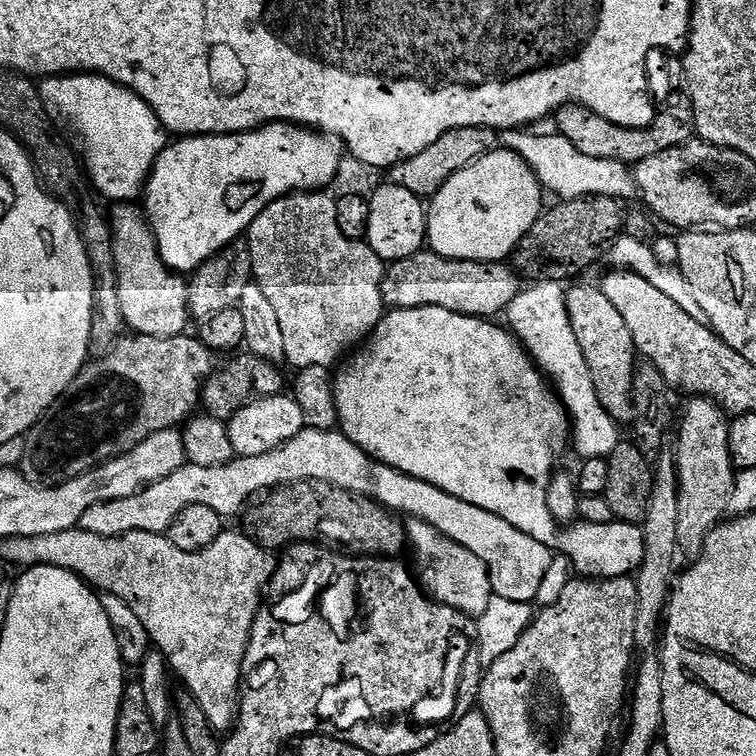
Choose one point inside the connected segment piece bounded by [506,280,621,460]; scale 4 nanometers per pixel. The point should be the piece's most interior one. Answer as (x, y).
(538, 318)

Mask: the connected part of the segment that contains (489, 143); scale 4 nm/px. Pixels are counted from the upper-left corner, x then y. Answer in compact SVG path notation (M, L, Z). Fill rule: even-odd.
M482 126L455 128L442 134L442 138L438 138L438 142L430 142L430 146L426 146L426 150L407 157L396 170L400 172L391 173L393 176L390 176L390 180L393 184L406 186L406 190L410 190L410 194L421 198L431 198L436 195L438 190L442 190L442 186L446 186L446 182L450 182L450 178L454 178L454 174L458 174L458 170L466 170L466 166L470 166L481 160L486 154L496 151L497 147L497 129Z

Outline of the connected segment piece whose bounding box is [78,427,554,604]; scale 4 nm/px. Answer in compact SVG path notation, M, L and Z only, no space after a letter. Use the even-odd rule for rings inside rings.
M309 427L290 438L290 442L281 448L266 454L233 458L222 466L194 466L185 463L184 467L170 474L170 478L154 482L148 488L143 488L137 496L90 506L90 510L82 514L78 527L90 534L103 536L125 536L131 532L164 534L170 522L174 522L174 518L178 518L186 506L210 506L210 510L218 510L220 516L231 518L235 512L243 513L249 507L248 499L251 496L267 488L275 490L283 488L285 484L297 484L303 480L321 480L342 486L351 492L374 498L377 504L383 504L393 514L424 520L434 526L434 530L458 542L460 546L466 546L466 550L478 554L478 558L486 562L492 574L493 593L509 604L532 604L554 561L553 549L547 548L542 542L534 542L530 534L522 534L522 530L510 526L510 522L498 518L498 514L470 506L470 502L462 502L432 484L408 476L389 464L373 460L339 430L319 432L317 428Z

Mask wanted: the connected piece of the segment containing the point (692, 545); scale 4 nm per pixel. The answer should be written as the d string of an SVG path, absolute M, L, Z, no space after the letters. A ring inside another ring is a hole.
M698 396L689 399L688 409L683 409L678 420L678 432L680 428L680 442L674 451L676 461L676 477L680 493L678 494L678 542L682 546L685 557L696 558L704 550L706 538L716 525L721 523L729 515L728 503L736 489L737 469L730 458L730 420L720 405L706 396Z

